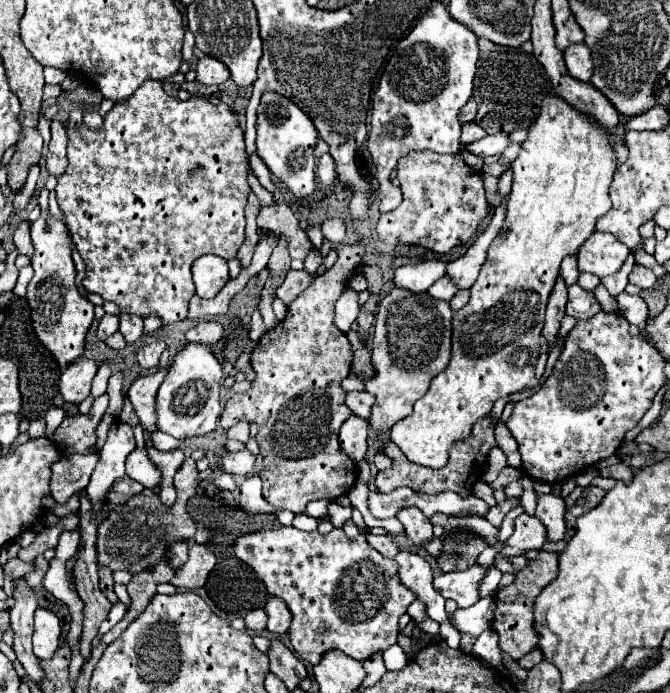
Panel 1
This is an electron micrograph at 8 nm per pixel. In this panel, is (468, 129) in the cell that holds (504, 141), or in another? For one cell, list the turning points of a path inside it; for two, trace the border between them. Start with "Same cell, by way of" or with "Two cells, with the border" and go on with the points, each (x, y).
Two cells, with the border (465, 147), (467, 145), (470, 145), (471, 143), (474, 143), (475, 141), (480, 141), (481, 139), (483, 139), (483, 137), (486, 137), (488, 134)

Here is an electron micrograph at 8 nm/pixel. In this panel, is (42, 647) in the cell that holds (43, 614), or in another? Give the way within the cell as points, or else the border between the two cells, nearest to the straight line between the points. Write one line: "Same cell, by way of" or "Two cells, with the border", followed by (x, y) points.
Same cell, by way of (47, 631)

